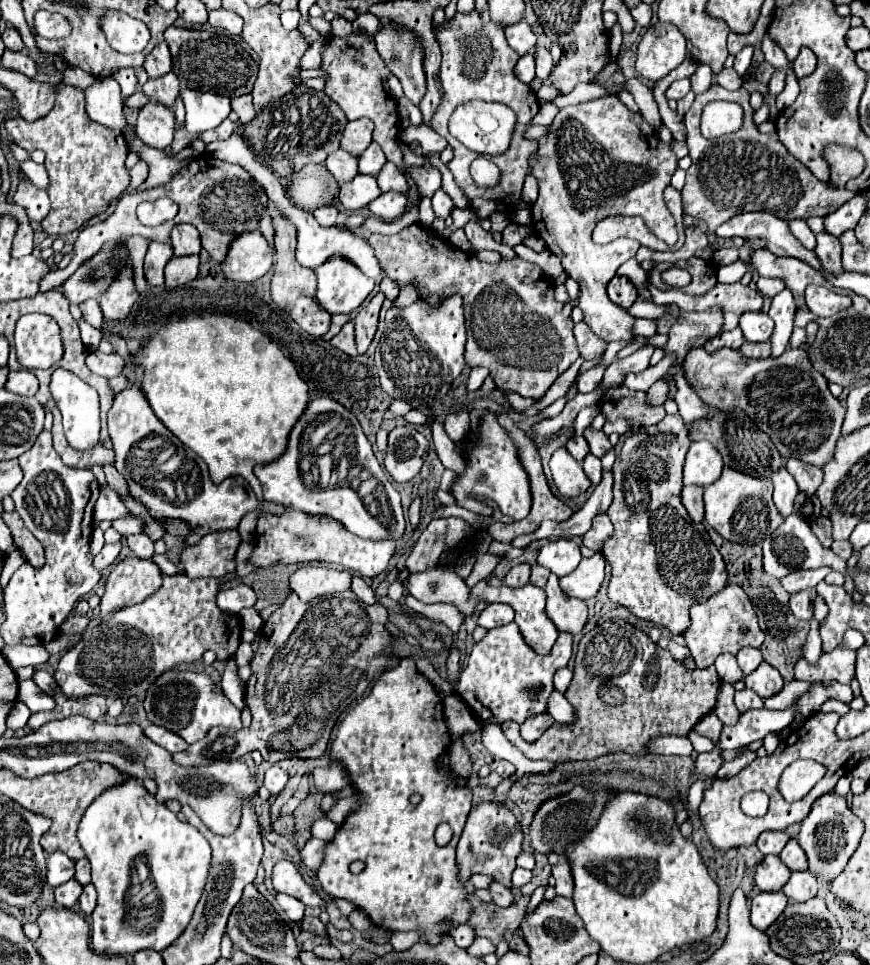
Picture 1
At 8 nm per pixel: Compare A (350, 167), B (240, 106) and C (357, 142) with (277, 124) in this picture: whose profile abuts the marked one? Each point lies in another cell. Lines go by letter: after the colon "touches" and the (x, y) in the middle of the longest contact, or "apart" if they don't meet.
A: touches (330, 153)
B: touches (249, 120)
C: touches (341, 134)

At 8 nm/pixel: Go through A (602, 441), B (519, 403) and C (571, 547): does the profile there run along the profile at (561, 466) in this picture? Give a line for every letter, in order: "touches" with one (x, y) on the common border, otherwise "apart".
A: apart
B: apart
C: apart

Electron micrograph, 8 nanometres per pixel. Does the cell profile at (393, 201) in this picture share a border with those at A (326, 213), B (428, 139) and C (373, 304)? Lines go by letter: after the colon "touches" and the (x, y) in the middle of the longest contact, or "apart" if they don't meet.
A: apart
B: apart
C: apart

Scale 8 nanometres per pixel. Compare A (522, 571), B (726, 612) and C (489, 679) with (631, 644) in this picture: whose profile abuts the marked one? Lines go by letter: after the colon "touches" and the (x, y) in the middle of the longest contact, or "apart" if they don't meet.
A: apart
B: touches (704, 667)
C: touches (510, 720)

